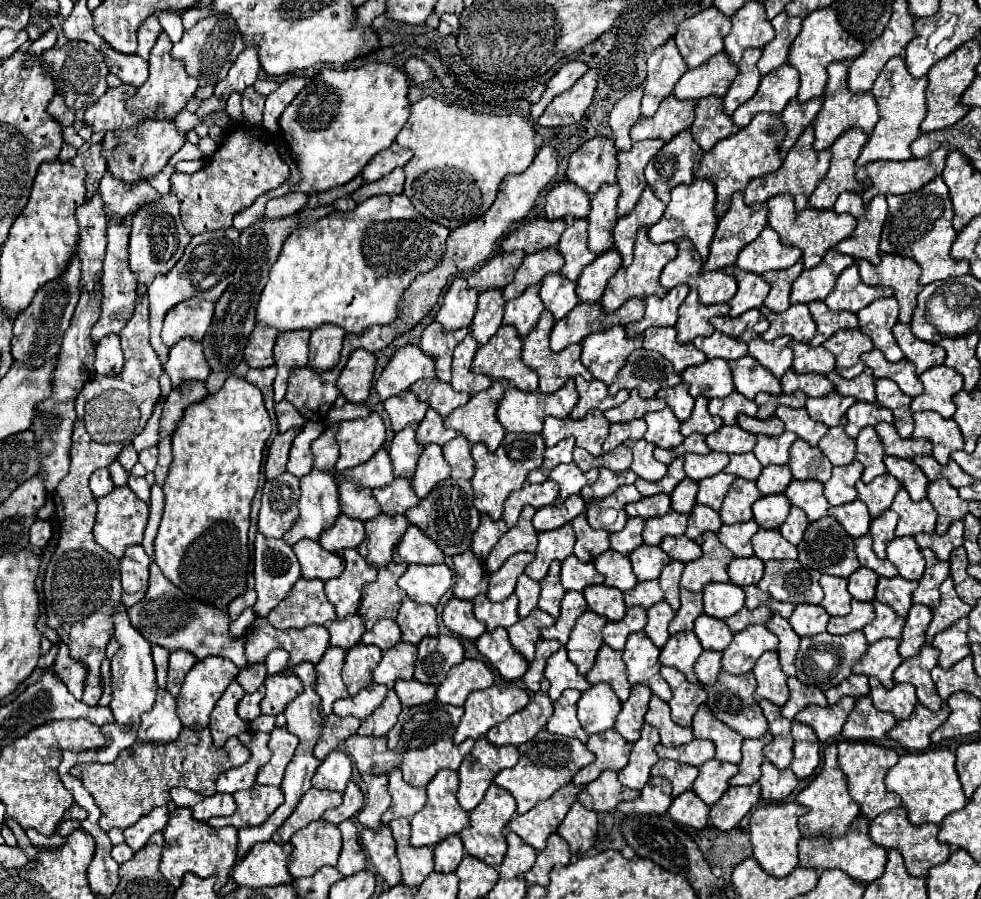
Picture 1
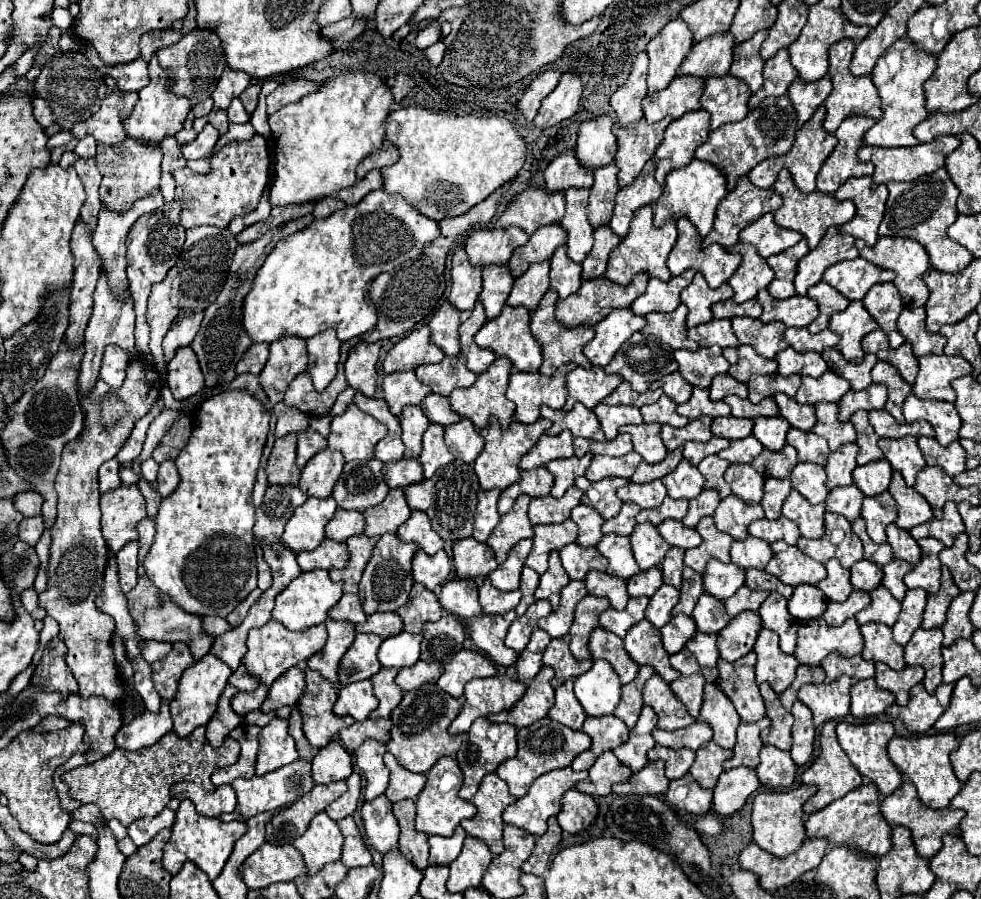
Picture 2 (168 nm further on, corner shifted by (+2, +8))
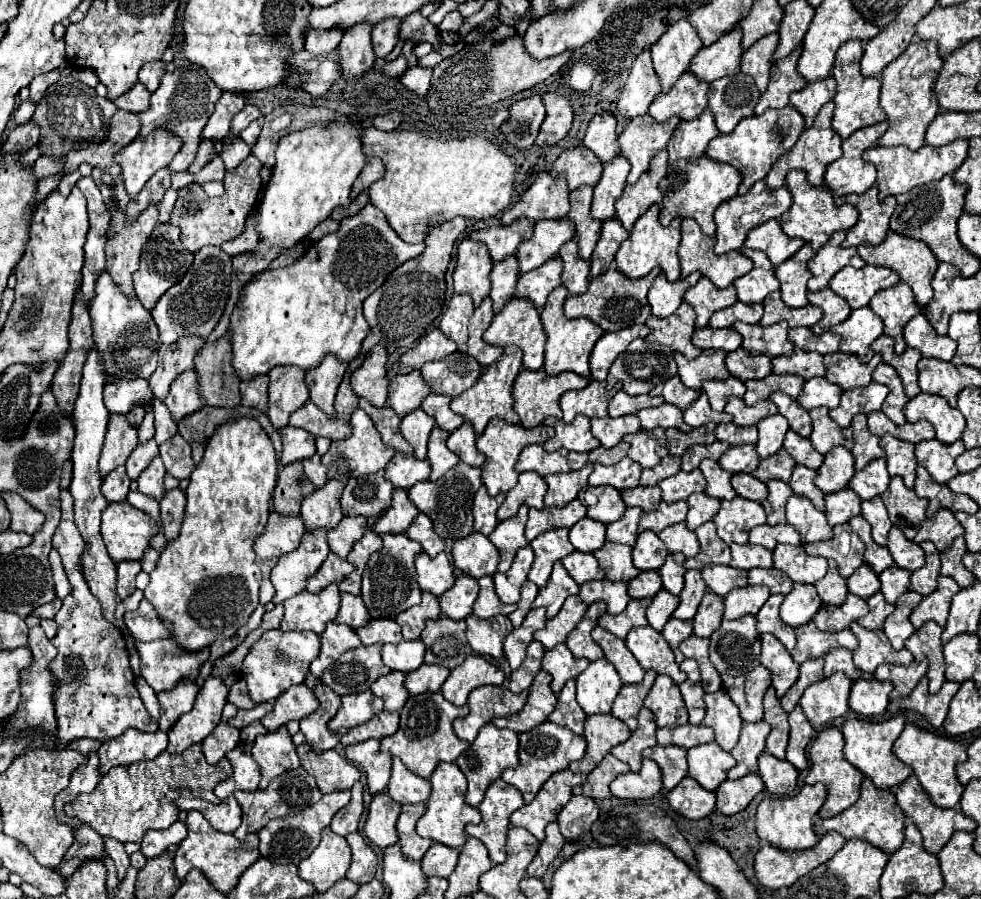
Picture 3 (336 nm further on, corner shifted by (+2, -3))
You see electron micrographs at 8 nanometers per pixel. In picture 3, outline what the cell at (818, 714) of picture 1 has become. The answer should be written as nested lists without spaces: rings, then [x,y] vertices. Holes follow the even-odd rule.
[[[838,672],[804,690],[800,706],[804,708],[804,714],[816,732],[824,730],[836,718],[848,712],[850,688],[852,680],[848,680],[842,672]]]

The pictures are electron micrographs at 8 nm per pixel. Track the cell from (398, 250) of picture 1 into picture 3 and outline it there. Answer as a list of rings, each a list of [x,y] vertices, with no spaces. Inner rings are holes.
[[[372,204],[360,210],[356,216],[344,218],[340,228],[332,234],[326,234],[318,240],[304,256],[294,264],[278,270],[266,270],[258,280],[246,284],[242,308],[234,308],[230,318],[232,330],[232,366],[238,372],[240,380],[250,380],[256,374],[268,374],[270,368],[278,364],[292,364],[298,368],[314,368],[326,354],[334,354],[342,362],[350,362],[360,352],[362,340],[370,334],[370,326],[362,314],[362,302],[382,286],[386,276],[396,270],[400,264],[416,258],[422,250],[422,244],[406,244],[390,228],[386,216]]]

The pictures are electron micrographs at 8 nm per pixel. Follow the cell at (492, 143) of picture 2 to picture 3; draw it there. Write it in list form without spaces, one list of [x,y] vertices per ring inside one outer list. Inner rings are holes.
[[[366,126],[362,130],[362,144],[368,158],[378,156],[386,164],[386,174],[368,190],[370,202],[386,214],[390,226],[404,242],[422,242],[432,226],[448,222],[456,216],[470,220],[492,218],[510,204],[514,192],[516,164],[494,140],[474,134],[462,140],[434,140],[414,130],[384,132],[374,126]]]

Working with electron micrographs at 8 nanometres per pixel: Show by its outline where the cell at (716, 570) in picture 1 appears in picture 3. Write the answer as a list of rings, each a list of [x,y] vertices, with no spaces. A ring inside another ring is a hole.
[[[712,522],[702,524],[696,530],[696,536],[700,540],[700,552],[684,562],[686,570],[702,570],[708,564],[730,564],[730,548],[724,540],[718,538]]]

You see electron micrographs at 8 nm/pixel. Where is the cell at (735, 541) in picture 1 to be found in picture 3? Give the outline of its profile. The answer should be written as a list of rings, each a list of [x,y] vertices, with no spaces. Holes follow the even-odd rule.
[[[736,496],[730,502],[724,500],[718,514],[712,520],[718,528],[718,536],[726,544],[732,544],[732,542],[746,544],[748,542],[748,532],[754,526],[764,524],[766,514],[764,514],[764,508],[760,504]]]

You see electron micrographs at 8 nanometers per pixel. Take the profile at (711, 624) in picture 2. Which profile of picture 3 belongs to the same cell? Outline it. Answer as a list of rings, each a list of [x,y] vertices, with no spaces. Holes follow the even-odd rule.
[[[706,590],[698,614],[694,616],[694,636],[710,638],[716,632],[716,628],[722,624],[722,610],[724,610],[722,598]]]

